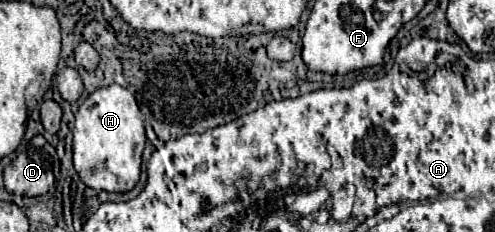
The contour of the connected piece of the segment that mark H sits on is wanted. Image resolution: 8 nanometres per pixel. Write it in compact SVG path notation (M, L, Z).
M108 85L96 89L80 105L76 113L73 133L73 165L78 177L92 189L130 191L140 177L140 163L144 151L144 117L134 95L122 85Z

